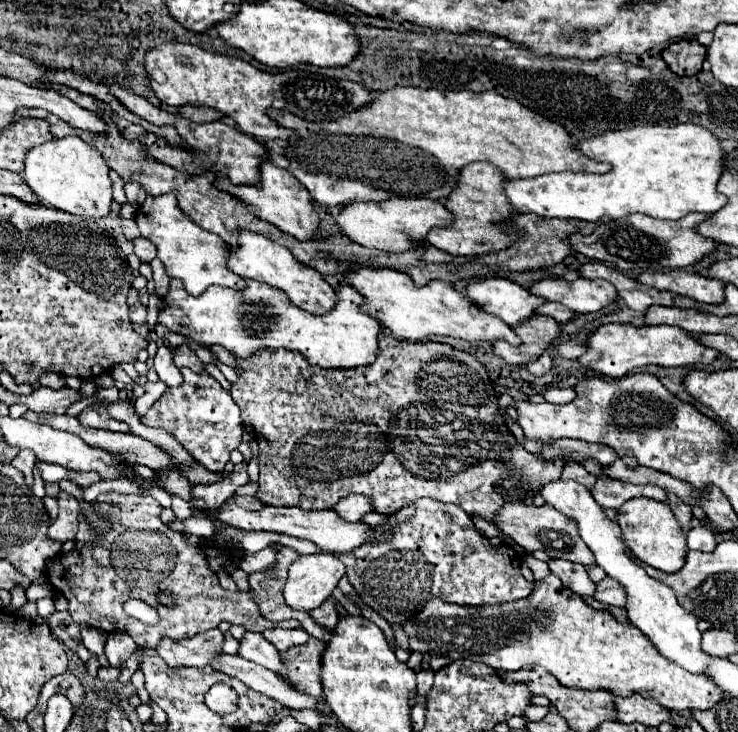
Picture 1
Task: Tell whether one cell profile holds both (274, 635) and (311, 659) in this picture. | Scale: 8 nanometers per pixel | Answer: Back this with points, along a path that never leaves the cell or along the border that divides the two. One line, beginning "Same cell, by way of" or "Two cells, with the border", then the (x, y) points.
Two cells, with the border (280, 651), (291, 649), (293, 646), (303, 645), (305, 642), (307, 642), (307, 640), (310, 637)

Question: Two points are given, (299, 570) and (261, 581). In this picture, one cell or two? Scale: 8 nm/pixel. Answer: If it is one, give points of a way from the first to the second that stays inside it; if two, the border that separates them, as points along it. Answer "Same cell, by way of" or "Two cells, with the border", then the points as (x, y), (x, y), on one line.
Two cells, with the border (300, 555), (289, 566), (287, 581), (284, 583), (283, 588), (283, 598), (285, 604), (293, 610), (309, 613)

